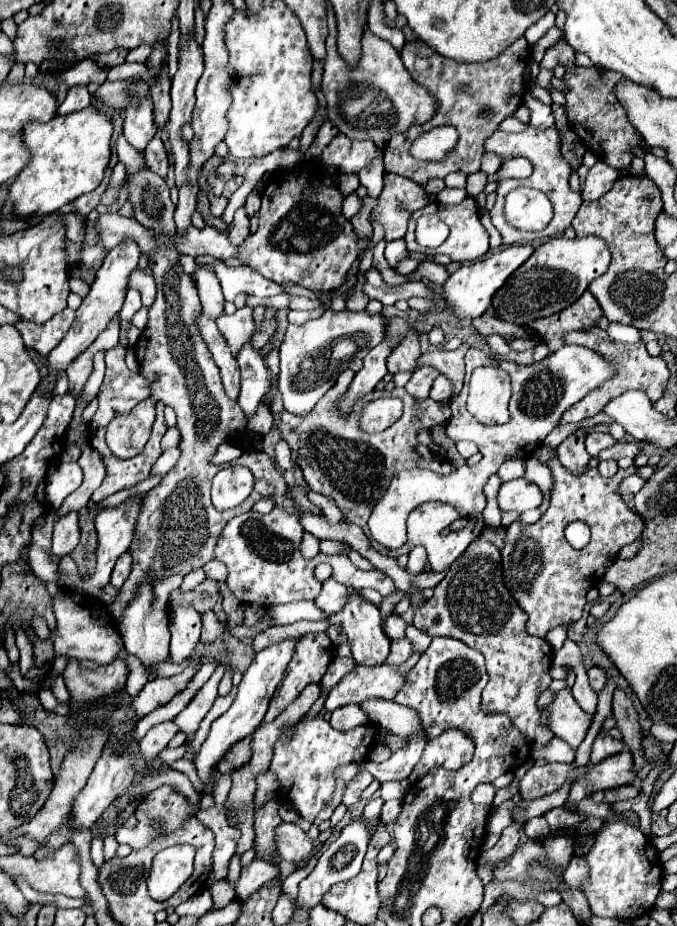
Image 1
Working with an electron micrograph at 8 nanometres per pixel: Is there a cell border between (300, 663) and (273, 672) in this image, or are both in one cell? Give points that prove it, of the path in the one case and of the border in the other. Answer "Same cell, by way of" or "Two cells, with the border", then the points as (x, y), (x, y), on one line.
Two cells, with the border (263, 723), (275, 690), (283, 681), (298, 640)

